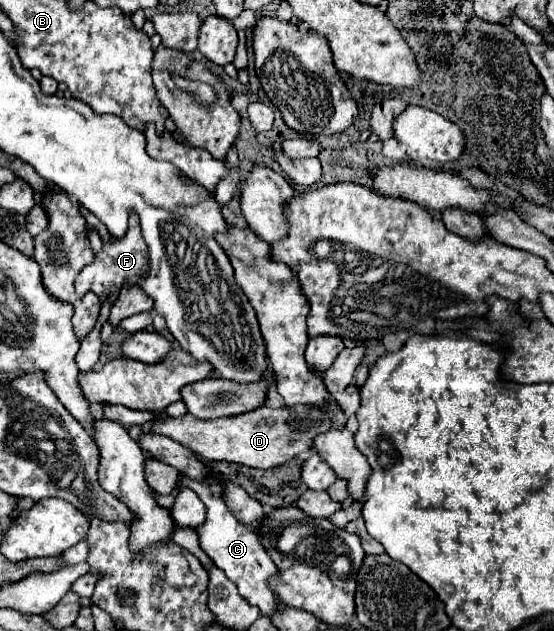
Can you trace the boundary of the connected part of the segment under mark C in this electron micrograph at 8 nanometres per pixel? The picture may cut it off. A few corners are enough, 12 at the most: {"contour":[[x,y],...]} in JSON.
{"contour":[[179,475],[207,509],[201,549],[261,615],[275,611],[277,567],[231,513],[215,475]]}

